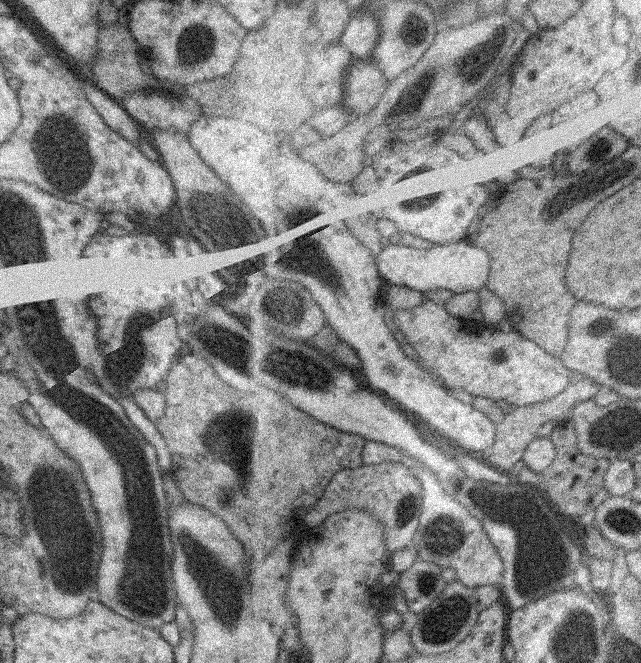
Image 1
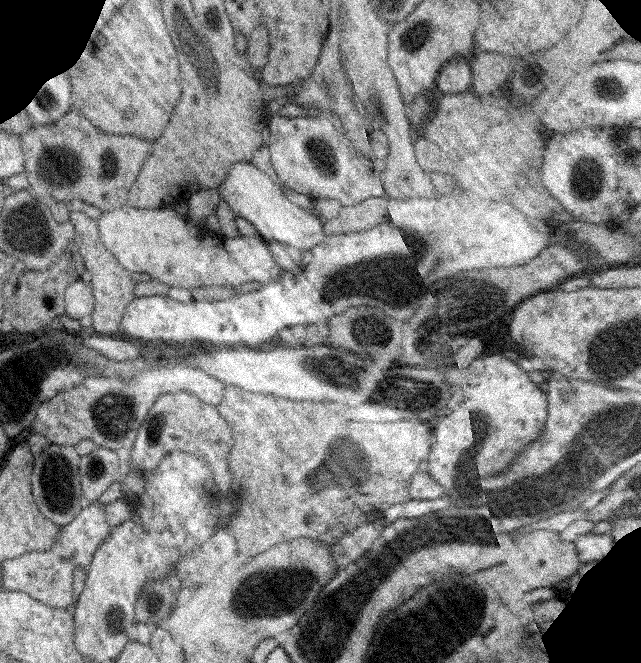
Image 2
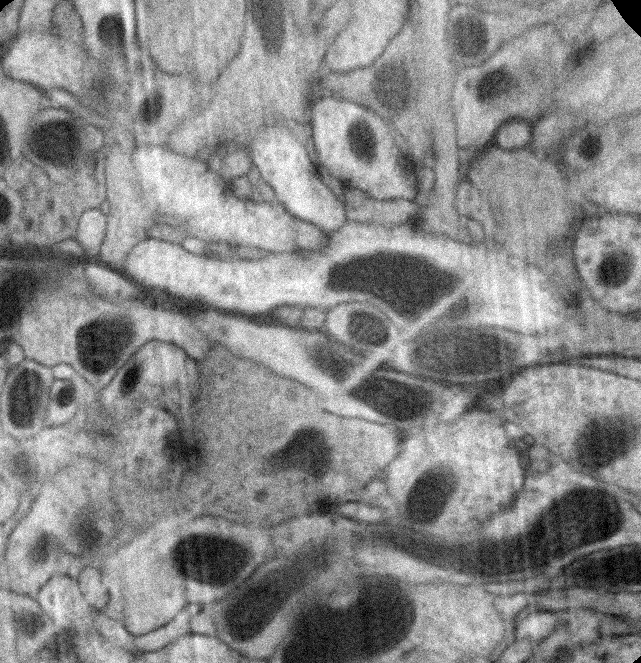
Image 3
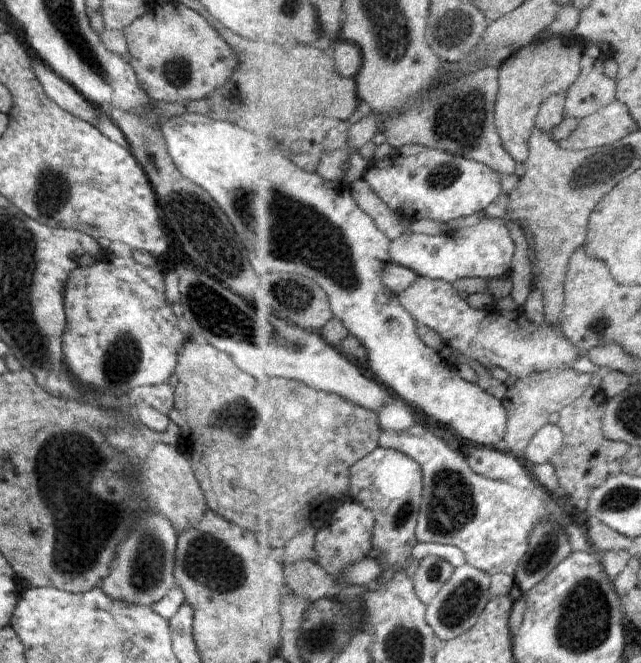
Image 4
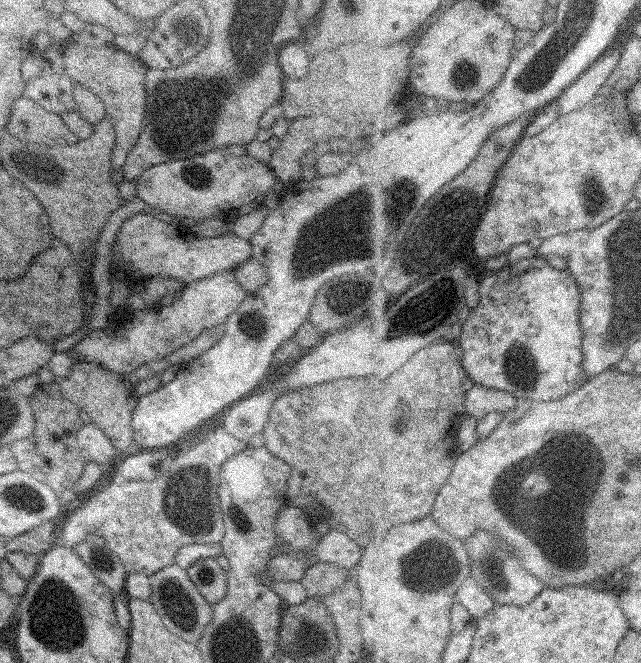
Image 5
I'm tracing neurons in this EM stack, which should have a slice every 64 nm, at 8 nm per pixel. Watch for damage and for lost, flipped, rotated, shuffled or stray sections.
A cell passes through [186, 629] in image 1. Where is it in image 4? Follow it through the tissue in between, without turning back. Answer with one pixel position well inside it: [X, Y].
[179, 623]

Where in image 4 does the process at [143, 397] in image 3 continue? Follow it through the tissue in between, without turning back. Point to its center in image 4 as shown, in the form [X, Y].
[385, 482]

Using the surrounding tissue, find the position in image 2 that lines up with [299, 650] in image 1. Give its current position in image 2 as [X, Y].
[160, 597]

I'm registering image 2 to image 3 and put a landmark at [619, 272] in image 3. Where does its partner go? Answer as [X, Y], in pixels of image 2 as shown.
[591, 187]

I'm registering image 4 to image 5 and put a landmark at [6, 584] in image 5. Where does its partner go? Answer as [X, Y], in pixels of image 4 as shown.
[634, 584]

